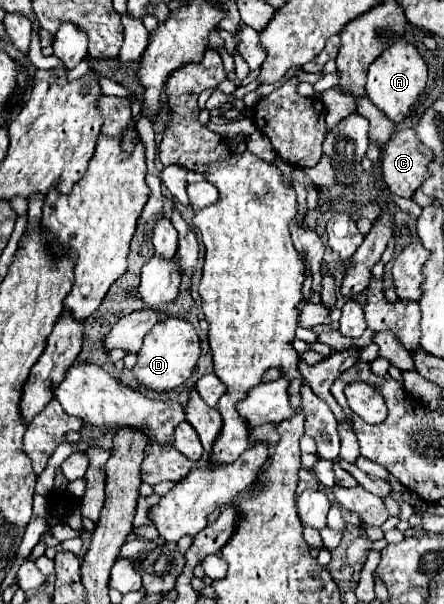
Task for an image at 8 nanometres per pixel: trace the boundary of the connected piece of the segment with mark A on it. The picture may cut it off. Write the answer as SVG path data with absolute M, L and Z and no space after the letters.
M394 39L392 47L386 49L368 69L366 95L394 125L398 125L414 111L426 87L426 81L428 81L428 69L416 47L412 43L406 43L404 39Z

